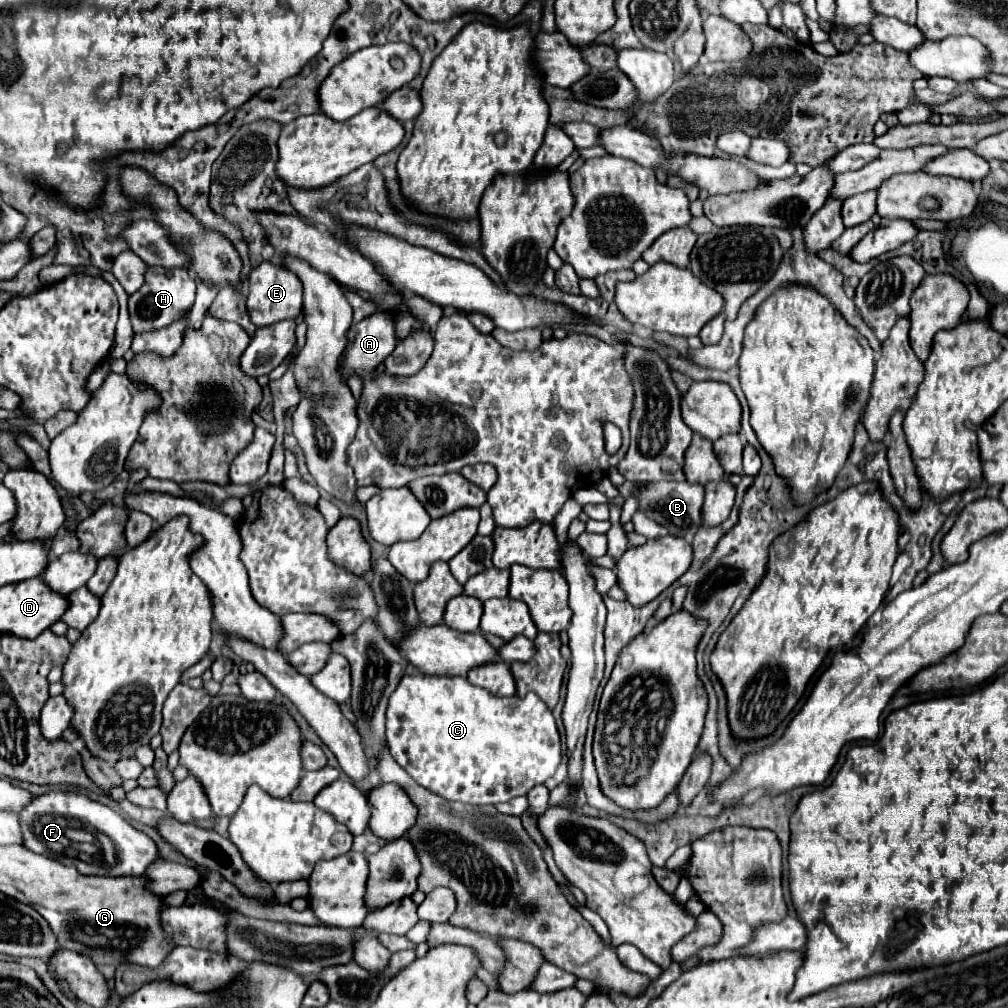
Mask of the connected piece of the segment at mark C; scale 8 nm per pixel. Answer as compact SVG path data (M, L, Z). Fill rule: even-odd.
M405 673L403 679L399 681L397 689L393 691L393 695L389 697L389 705L387 705L387 745L389 745L389 753L393 755L393 759L425 789L449 799L449 801L461 801L461 803L469 803L469 805L497 805L497 803L507 803L515 797L527 795L533 785L541 785L545 783L549 777L553 777L553 773L557 771L559 763L561 763L561 739L559 739L559 731L555 725L555 719L551 715L551 711L547 709L547 705L535 695L535 693L527 693L525 697L519 695L511 695L511 697L497 697L487 693L481 687L475 687L467 681L465 675L423 675L423 673Z

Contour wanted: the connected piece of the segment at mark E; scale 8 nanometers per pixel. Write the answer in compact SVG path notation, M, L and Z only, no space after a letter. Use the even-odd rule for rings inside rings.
M261 263L257 269L249 273L249 297L247 297L247 313L253 325L271 325L285 319L297 319L303 311L303 289L297 277L285 271L281 265Z

